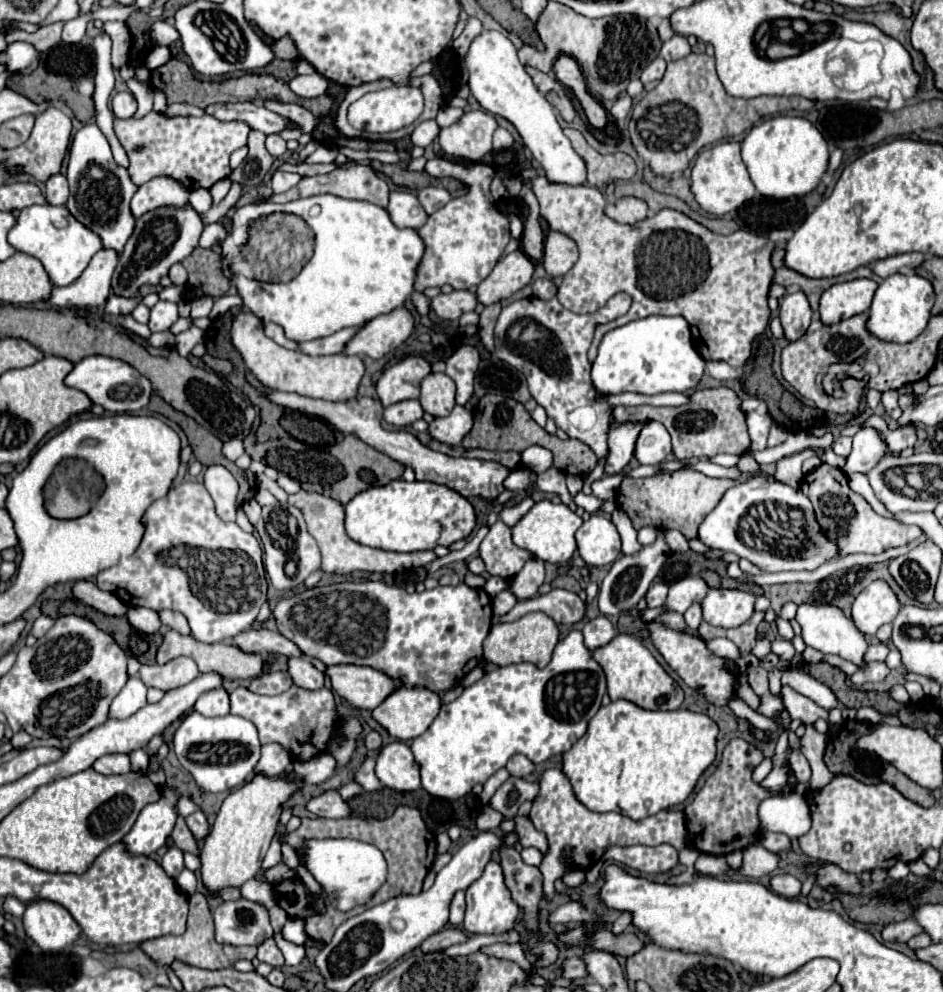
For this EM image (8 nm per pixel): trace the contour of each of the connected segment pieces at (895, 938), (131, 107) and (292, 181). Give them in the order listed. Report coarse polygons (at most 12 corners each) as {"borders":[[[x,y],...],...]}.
{"borders":[[[908,918],[882,930],[884,942],[908,942],[922,926]],[[118,92],[112,98],[116,118],[130,118],[136,112],[132,92]],[[274,172],[272,190],[286,192],[300,182],[300,174]]]}

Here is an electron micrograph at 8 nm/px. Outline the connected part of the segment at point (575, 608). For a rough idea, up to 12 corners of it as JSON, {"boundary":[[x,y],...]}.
{"boundary":[[552,588],[516,602],[492,624],[514,622],[528,612],[544,612],[556,624],[576,624],[586,602],[578,594]]}

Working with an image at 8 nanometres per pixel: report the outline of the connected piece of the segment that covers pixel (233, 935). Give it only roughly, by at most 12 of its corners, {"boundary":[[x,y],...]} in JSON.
{"boundary":[[244,898],[214,912],[220,944],[260,946],[274,934],[268,910]]}

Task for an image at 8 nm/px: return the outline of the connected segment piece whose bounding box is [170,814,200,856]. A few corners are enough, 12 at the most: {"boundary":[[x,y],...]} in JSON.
{"boundary":[[178,814],[172,830],[174,844],[192,854],[200,854],[196,840],[184,818]]}

